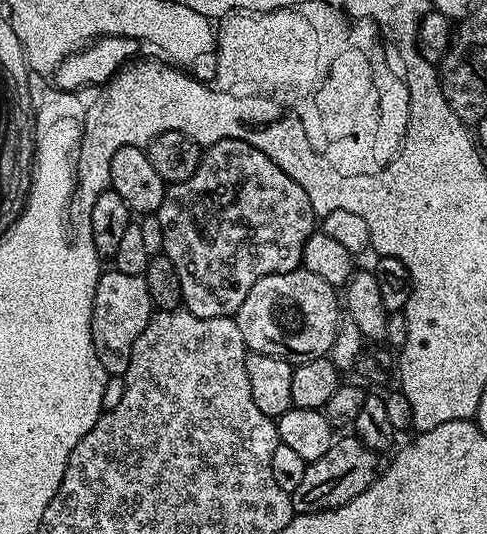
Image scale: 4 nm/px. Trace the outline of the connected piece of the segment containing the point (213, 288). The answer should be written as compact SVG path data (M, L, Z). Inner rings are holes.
M226 138L206 147L202 151L197 164L197 172L193 172L193 176L189 176L189 180L173 182L170 185L164 182L161 176L157 176L153 164L149 164L149 156L144 147L126 146L125 148L117 148L117 152L113 152L110 189L115 190L117 196L121 196L121 200L125 200L125 204L136 215L151 216L157 212L161 232L163 233L162 253L166 254L176 266L177 276L180 277L182 305L193 316L201 316L202 318L230 318L239 311L245 296L249 296L249 288L253 288L253 284L257 284L257 280L261 280L270 274L284 274L290 270L300 269L305 240L309 240L309 236L316 233L317 230L317 215L313 212L313 204L309 204L309 196L305 196L305 188L301 188L301 184L297 184L297 180L293 180L265 152L261 152L255 142L246 142L236 138Z

